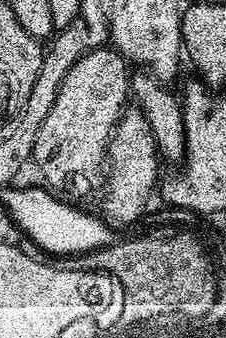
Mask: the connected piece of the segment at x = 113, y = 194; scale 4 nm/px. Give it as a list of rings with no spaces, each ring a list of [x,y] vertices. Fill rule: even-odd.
[[[128,110],[120,117],[120,121],[116,123],[116,130],[112,133],[112,141],[108,143],[108,159],[106,161],[106,188],[108,184],[108,193],[104,196],[104,212],[113,225],[132,224],[144,212],[144,207],[148,204],[148,199],[152,196],[152,191],[157,191],[160,176],[160,164],[162,165],[162,157],[156,151],[156,143],[154,142],[154,134],[150,130],[150,122],[146,122],[146,118],[139,110]]]

